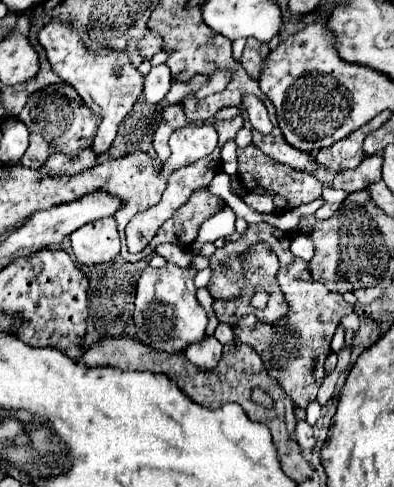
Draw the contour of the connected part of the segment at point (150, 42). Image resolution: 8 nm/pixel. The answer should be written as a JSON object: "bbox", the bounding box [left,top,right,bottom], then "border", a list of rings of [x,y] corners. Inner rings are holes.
{"bbox":[137,32,161,58],"border":[[[149,32],[137,46],[139,46],[139,50],[143,52],[145,58],[151,58],[153,52],[161,50],[161,36],[153,36],[153,32]]]}

